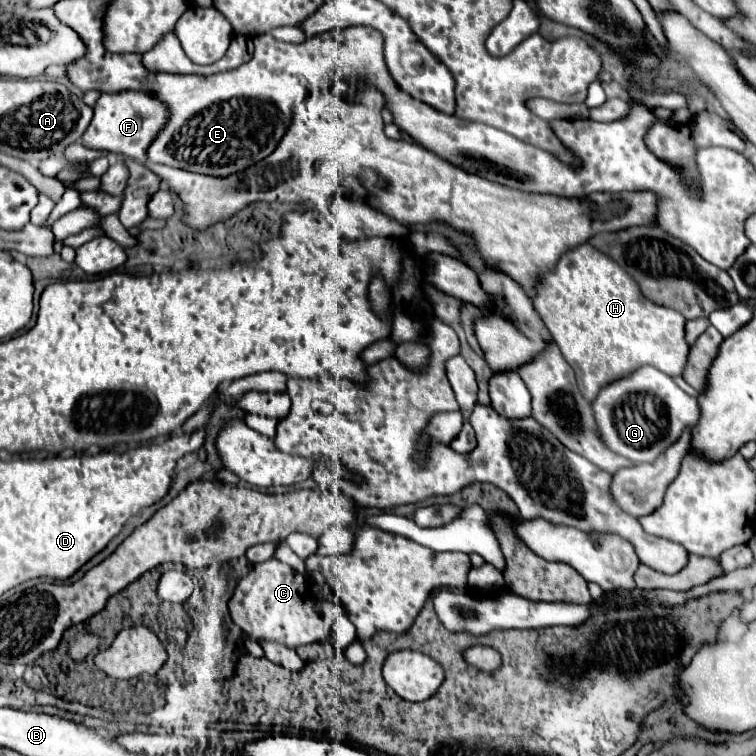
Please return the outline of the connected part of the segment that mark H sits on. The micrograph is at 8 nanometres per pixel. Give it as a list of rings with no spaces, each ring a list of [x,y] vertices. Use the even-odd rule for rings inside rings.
[[[588,243],[570,249],[556,265],[556,271],[544,277],[544,281],[538,287],[534,307],[546,323],[552,339],[560,347],[564,359],[574,369],[578,389],[588,403],[596,399],[602,387],[610,385],[612,381],[624,375],[630,375],[642,365],[652,365],[670,377],[682,375],[688,353],[688,343],[684,339],[686,319],[674,309],[660,307],[648,301],[636,287],[636,281],[624,269],[620,269],[618,263],[612,263],[608,255],[596,251]]]

